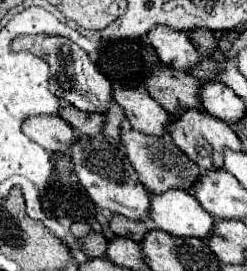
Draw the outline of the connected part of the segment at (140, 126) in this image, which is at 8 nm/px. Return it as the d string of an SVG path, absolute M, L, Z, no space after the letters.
M113 85L113 99L123 107L129 125L149 135L163 135L169 125L169 113L143 89Z

